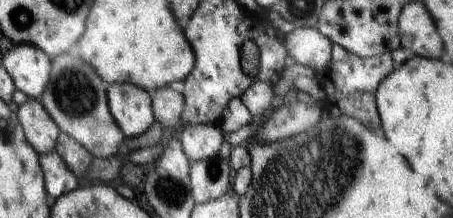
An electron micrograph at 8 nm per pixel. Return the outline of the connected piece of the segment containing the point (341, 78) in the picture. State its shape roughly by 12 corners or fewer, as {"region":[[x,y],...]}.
{"region":[[333,46],[325,70],[342,115],[380,128],[375,94],[390,53]]}

